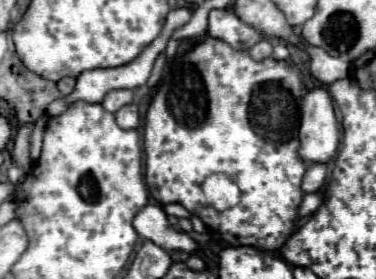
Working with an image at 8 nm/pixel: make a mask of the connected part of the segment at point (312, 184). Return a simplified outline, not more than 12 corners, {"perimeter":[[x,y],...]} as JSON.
{"perimeter":[[310,163],[302,189],[306,193],[322,189],[328,165]]}

